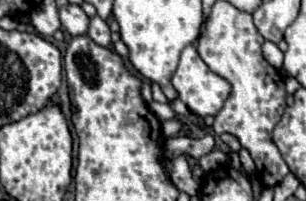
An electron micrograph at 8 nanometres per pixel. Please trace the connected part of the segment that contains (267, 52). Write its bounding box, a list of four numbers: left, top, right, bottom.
[264,41,284,69]

